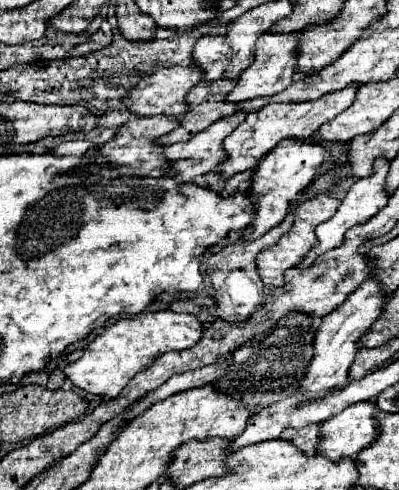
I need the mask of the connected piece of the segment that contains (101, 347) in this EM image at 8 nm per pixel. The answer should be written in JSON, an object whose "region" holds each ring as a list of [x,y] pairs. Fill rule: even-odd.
{"region":[[[170,310],[164,312],[144,312],[134,318],[122,318],[108,326],[94,342],[84,350],[84,356],[74,364],[64,368],[66,378],[90,394],[116,398],[122,388],[134,378],[140,370],[150,366],[158,356],[170,350],[186,350],[194,346],[202,336],[202,324],[192,314],[176,314]]]}

